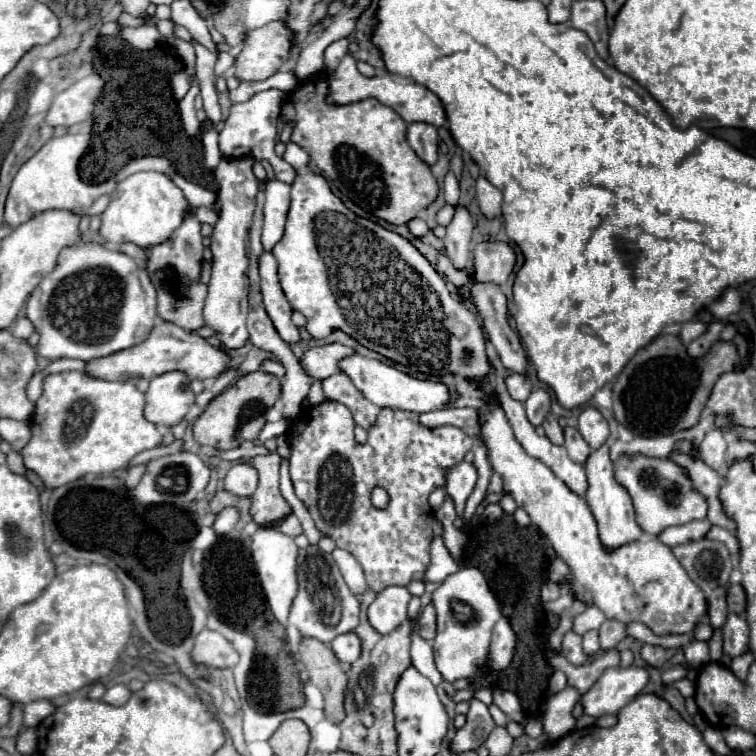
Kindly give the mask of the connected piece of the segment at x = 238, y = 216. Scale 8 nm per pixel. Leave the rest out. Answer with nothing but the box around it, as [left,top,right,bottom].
[204,158,258,350]

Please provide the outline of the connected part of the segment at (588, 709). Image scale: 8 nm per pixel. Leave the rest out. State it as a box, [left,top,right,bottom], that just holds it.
[580,668,646,718]

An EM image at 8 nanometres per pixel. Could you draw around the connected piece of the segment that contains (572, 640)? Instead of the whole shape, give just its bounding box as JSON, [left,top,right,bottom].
[562,632,588,666]

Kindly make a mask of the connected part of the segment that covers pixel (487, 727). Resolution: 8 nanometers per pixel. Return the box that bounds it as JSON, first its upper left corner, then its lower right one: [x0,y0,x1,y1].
[450,698,496,754]

